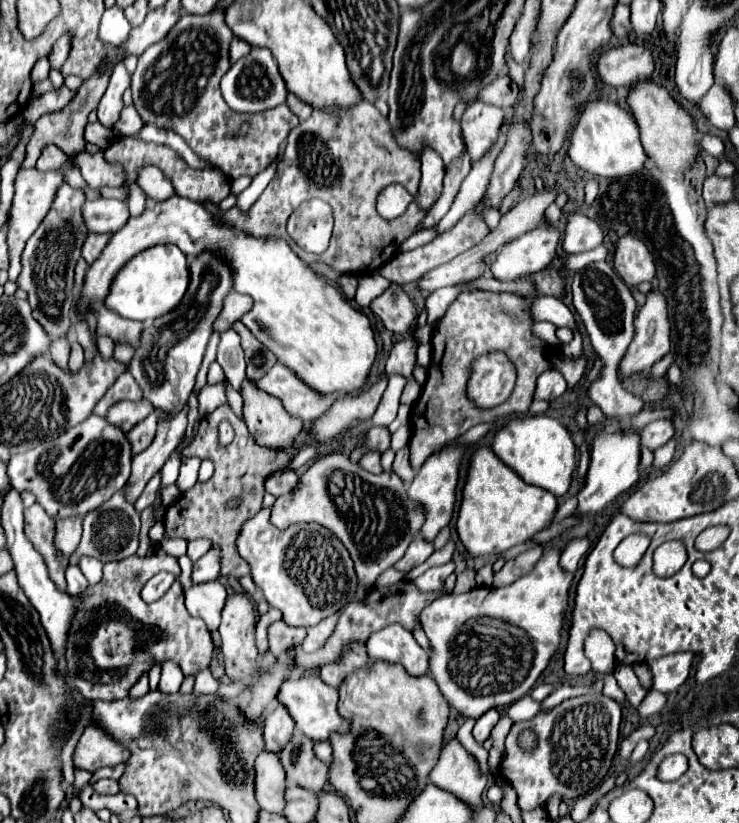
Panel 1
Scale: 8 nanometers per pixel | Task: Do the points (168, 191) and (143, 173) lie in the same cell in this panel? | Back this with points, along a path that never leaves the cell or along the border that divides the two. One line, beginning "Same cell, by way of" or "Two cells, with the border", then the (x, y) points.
Same cell, by way of (154, 186)

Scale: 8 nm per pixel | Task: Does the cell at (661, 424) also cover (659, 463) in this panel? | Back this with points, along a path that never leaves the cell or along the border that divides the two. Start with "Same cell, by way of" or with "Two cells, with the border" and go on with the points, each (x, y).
Two cells, with the border (654, 452), (656, 449), (659, 449), (660, 447), (662, 447), (662, 445), (665, 445), (666, 443), (668, 443), (668, 441), (671, 441), (674, 438)

